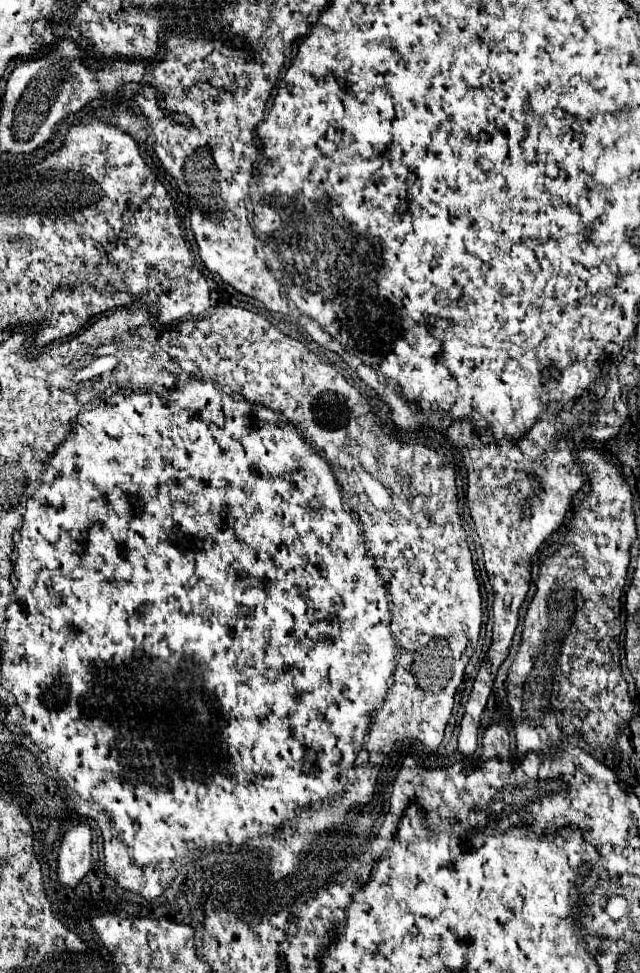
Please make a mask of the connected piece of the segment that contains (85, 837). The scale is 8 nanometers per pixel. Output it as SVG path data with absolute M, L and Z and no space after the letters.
M78 824L64 834L58 854L58 880L66 888L76 888L86 876L92 864L92 830L86 824Z

